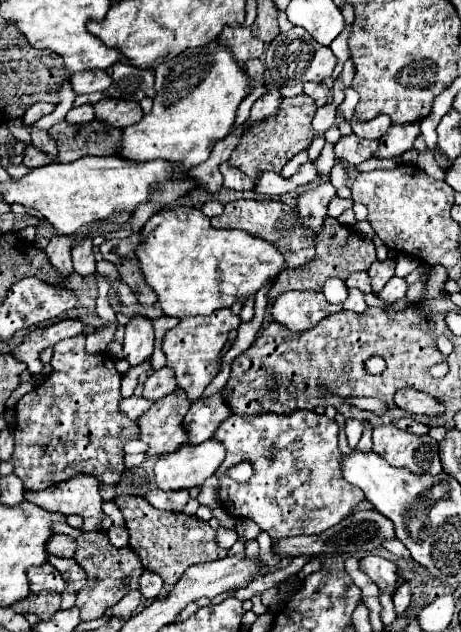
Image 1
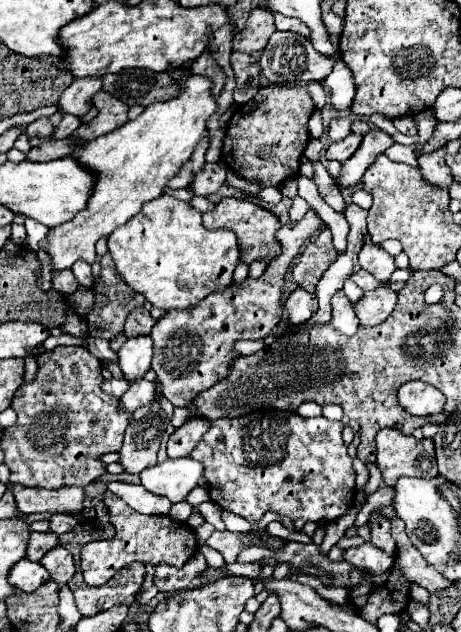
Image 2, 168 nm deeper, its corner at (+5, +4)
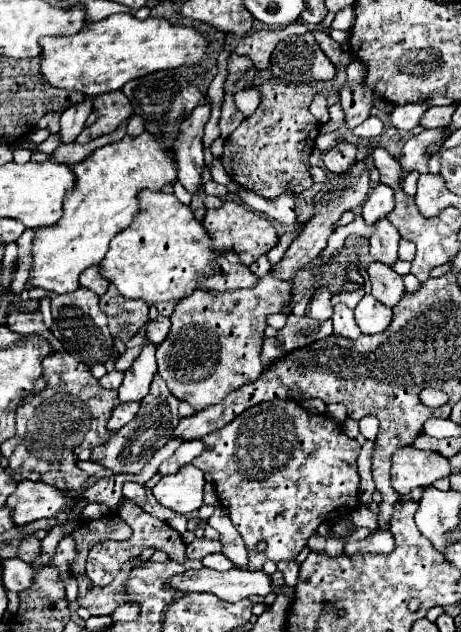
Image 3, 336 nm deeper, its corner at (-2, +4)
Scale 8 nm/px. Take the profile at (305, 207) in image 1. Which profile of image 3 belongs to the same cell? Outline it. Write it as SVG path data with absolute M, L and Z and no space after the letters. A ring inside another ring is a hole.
M269 270L253 288L229 292L193 292L177 302L171 314L171 330L163 344L157 346L157 366L169 392L189 402L195 410L203 410L221 402L231 390L259 378L263 330L267 316L287 308L293 298L295 280L277 278L277 270Z

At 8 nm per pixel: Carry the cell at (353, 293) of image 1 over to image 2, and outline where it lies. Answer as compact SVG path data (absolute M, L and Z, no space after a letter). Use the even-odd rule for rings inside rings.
M338 290L332 298L332 326L346 336L354 336L358 332L358 318L354 316L352 302L346 298L342 290Z

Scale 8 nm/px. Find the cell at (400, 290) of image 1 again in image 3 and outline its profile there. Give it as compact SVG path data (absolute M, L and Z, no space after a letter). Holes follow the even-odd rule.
M365 294L355 308L355 320L363 334L379 334L393 320L393 308L385 308L377 298Z

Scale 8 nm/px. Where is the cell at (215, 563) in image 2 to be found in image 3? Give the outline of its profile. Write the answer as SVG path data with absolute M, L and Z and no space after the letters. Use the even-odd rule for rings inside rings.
M209 554L203 558L203 564L209 568L221 568L221 570L233 568L233 562L225 554Z

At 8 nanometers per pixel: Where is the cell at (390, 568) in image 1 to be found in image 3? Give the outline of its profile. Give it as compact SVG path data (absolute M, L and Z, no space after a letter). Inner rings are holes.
M379 530L371 536L367 536L365 540L359 540L359 542L349 542L345 544L345 554L353 556L353 554L377 554L377 552L393 552L395 548L395 540L391 536L391 532L385 532L385 530Z

